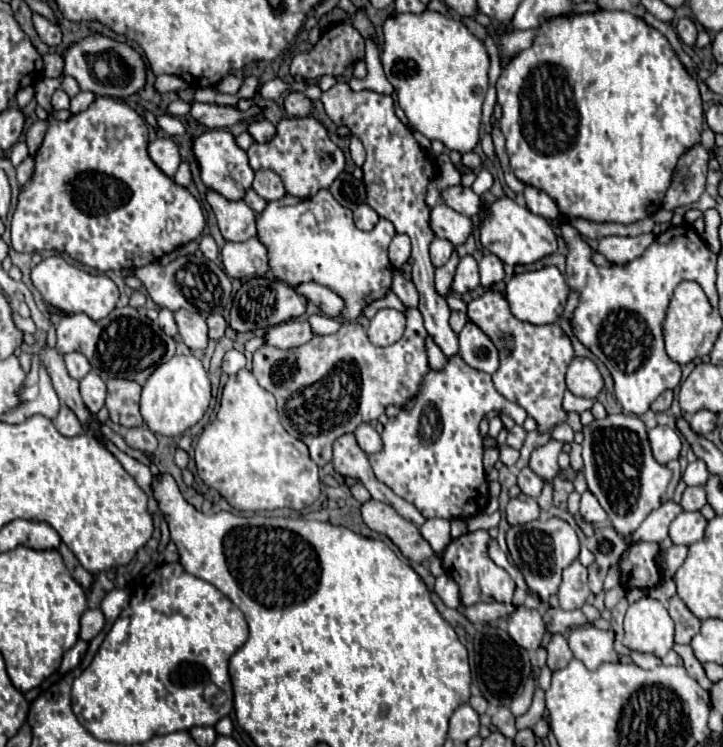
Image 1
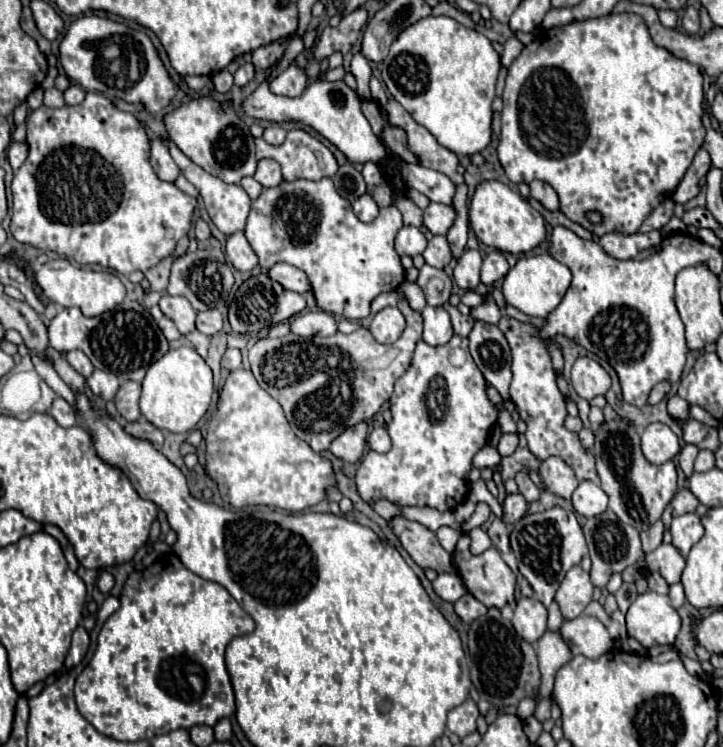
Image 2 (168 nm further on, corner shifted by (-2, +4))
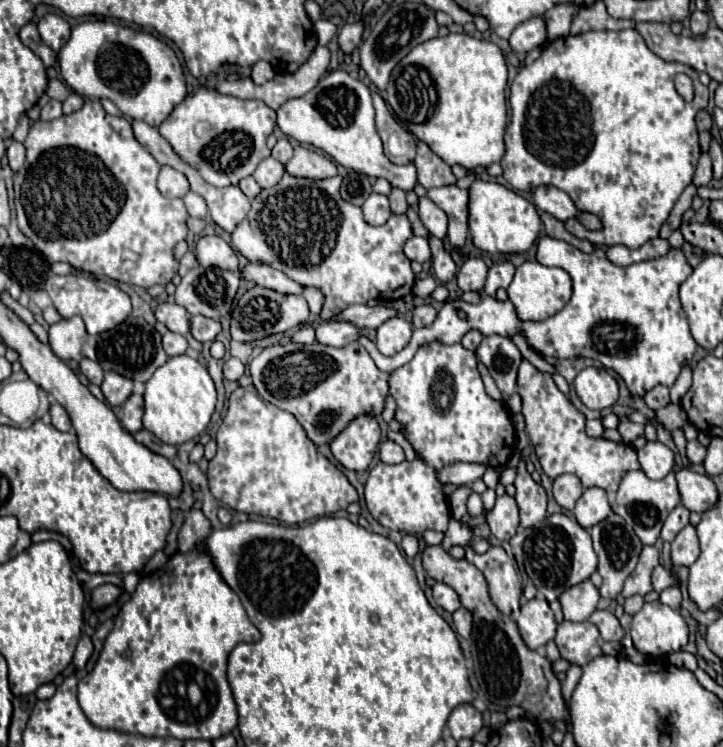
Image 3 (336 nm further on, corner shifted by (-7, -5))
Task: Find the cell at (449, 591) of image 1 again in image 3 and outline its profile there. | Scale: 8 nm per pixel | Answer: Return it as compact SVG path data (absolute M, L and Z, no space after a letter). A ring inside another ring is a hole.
M437 582L437 584L433 586L433 598L435 598L435 602L437 602L441 608L445 608L447 612L455 612L455 610L461 606L457 592L455 592L453 588L449 588L447 584L443 584L443 582Z

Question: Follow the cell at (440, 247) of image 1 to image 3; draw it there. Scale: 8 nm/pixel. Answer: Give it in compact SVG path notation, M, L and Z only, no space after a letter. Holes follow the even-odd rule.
M429 234L427 240L429 240L431 252L433 252L433 274L435 274L435 278L437 278L441 284L447 284L447 282L455 276L457 266L455 266L455 262L453 262L451 254L445 252L443 242L441 242L439 238L435 238L435 236Z

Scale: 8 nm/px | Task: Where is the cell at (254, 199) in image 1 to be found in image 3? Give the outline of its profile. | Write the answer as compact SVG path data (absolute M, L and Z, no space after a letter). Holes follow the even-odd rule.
M253 176L243 178L243 180L239 182L239 188L243 190L243 194L245 194L249 200L253 200L253 198L261 192L261 188L259 188L259 184L253 180Z

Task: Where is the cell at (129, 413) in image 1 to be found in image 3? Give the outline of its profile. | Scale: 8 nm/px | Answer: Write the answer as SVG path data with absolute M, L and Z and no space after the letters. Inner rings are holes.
M131 394L129 400L123 404L123 418L121 424L127 432L135 434L141 430L141 418L143 418L143 396Z

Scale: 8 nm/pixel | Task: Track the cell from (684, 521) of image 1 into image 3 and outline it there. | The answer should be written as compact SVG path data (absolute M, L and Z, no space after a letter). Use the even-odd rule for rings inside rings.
M687 524L677 538L671 542L671 562L675 568L691 566L699 556L699 540L695 534L695 526Z

